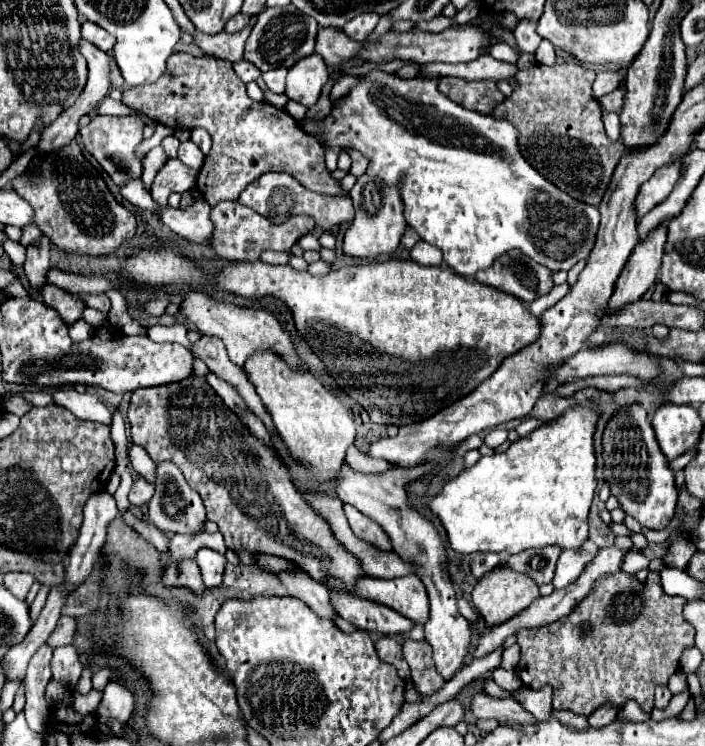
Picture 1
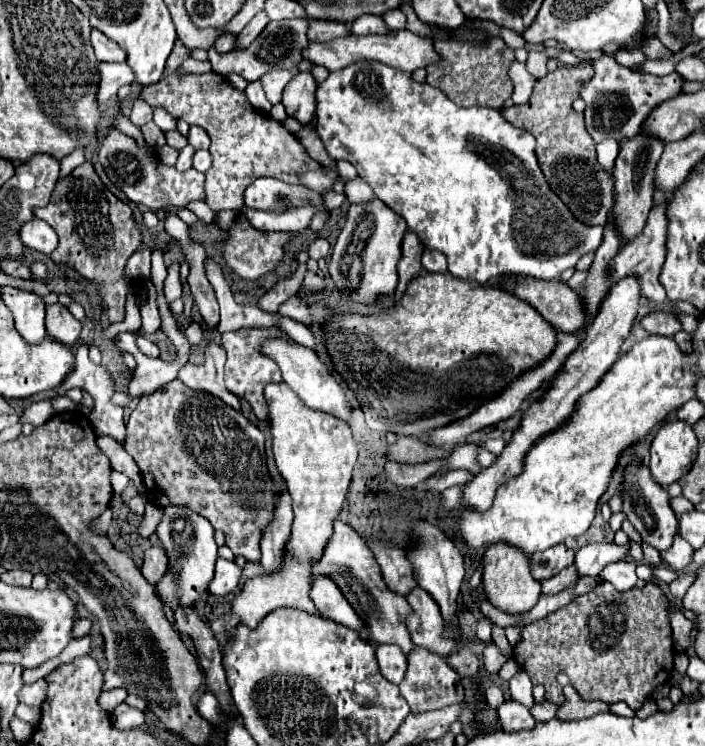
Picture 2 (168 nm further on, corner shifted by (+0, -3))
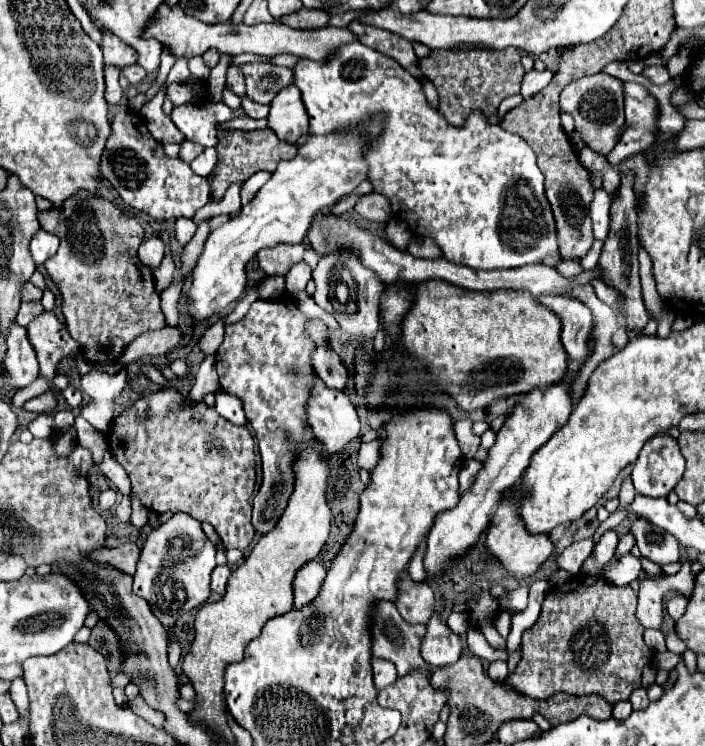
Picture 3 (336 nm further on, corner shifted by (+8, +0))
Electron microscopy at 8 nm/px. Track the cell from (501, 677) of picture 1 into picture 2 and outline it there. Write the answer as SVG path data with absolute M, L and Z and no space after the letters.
M488 646L482 654L482 662L484 662L484 672L496 676L498 670L502 668L502 664L506 662L506 656L496 646Z

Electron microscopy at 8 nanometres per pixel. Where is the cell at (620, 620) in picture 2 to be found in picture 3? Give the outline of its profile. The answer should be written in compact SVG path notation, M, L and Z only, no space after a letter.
M576 575L562 587L552 587L540 609L538 621L522 635L522 659L516 671L508 677L508 683L522 695L532 699L548 699L554 693L568 695L602 695L610 703L618 703L630 697L640 687L642 667L652 663L654 653L642 639L644 627L636 617L636 593L632 587L614 587L602 577Z

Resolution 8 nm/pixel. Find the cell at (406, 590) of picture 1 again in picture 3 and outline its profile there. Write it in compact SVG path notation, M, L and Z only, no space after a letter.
M434 613L430 623L426 625L428 633L422 641L422 657L432 667L446 667L460 659L462 643L460 637L454 635L448 625L440 621L440 617Z

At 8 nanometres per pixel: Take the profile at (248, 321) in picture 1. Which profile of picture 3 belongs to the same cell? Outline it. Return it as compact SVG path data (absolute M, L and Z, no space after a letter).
M312 375L312 389L310 389L310 399L306 403L306 413L308 413L308 423L314 431L314 437L322 441L326 451L332 455L342 451L360 433L360 419L356 415L356 407L352 405L350 397L342 391L326 387L318 375Z

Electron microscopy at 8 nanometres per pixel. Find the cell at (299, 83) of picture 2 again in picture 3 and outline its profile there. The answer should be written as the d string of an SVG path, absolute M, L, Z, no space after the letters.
M290 85L286 91L280 91L274 97L274 103L270 103L268 113L268 129L272 129L278 139L286 143L296 143L302 135L310 133L308 127L308 115L302 107L302 97L298 87Z

